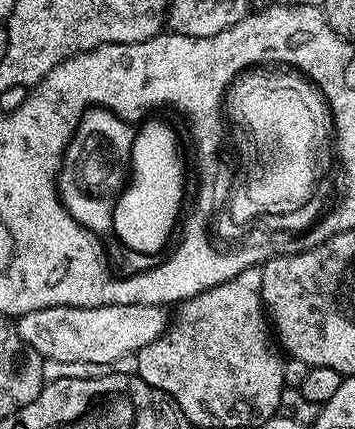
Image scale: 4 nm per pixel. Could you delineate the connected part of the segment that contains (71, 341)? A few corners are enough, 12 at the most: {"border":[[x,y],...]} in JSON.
{"border":[[163,307],[40,308],[16,333],[44,360],[113,367],[166,330]]}

